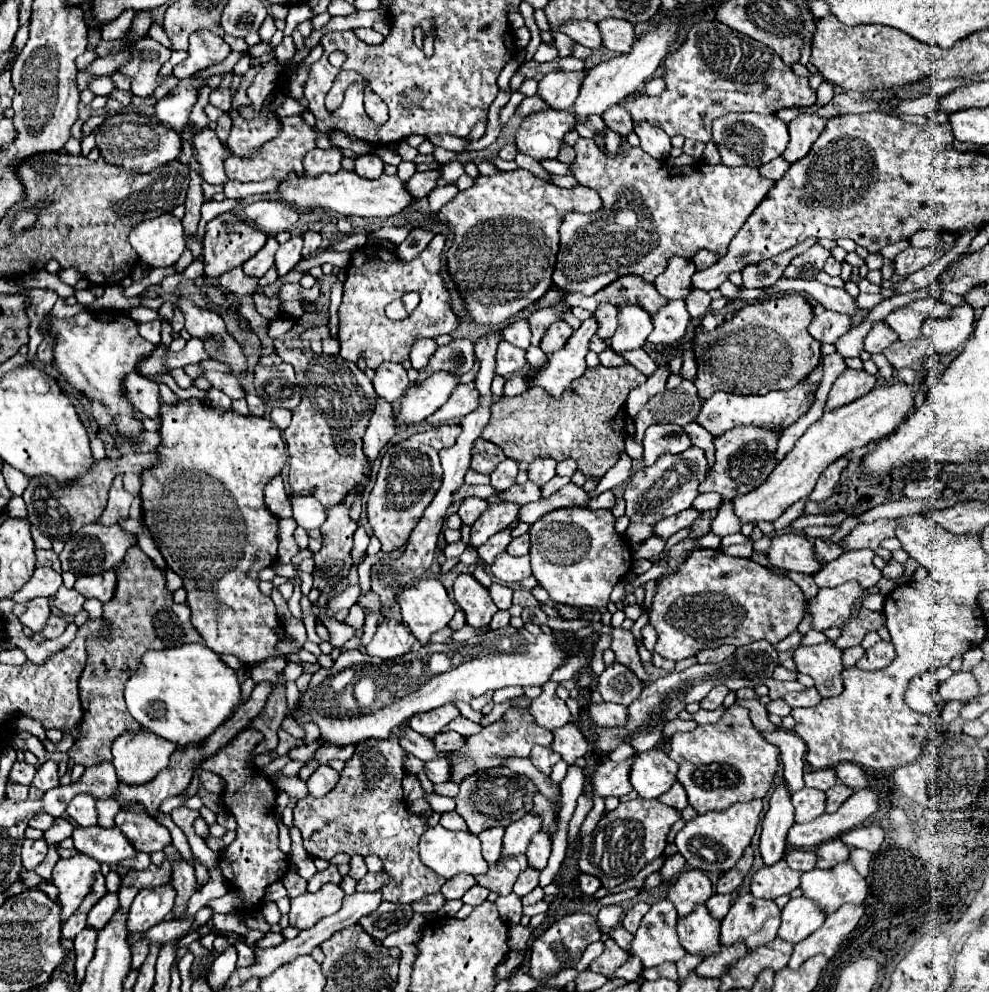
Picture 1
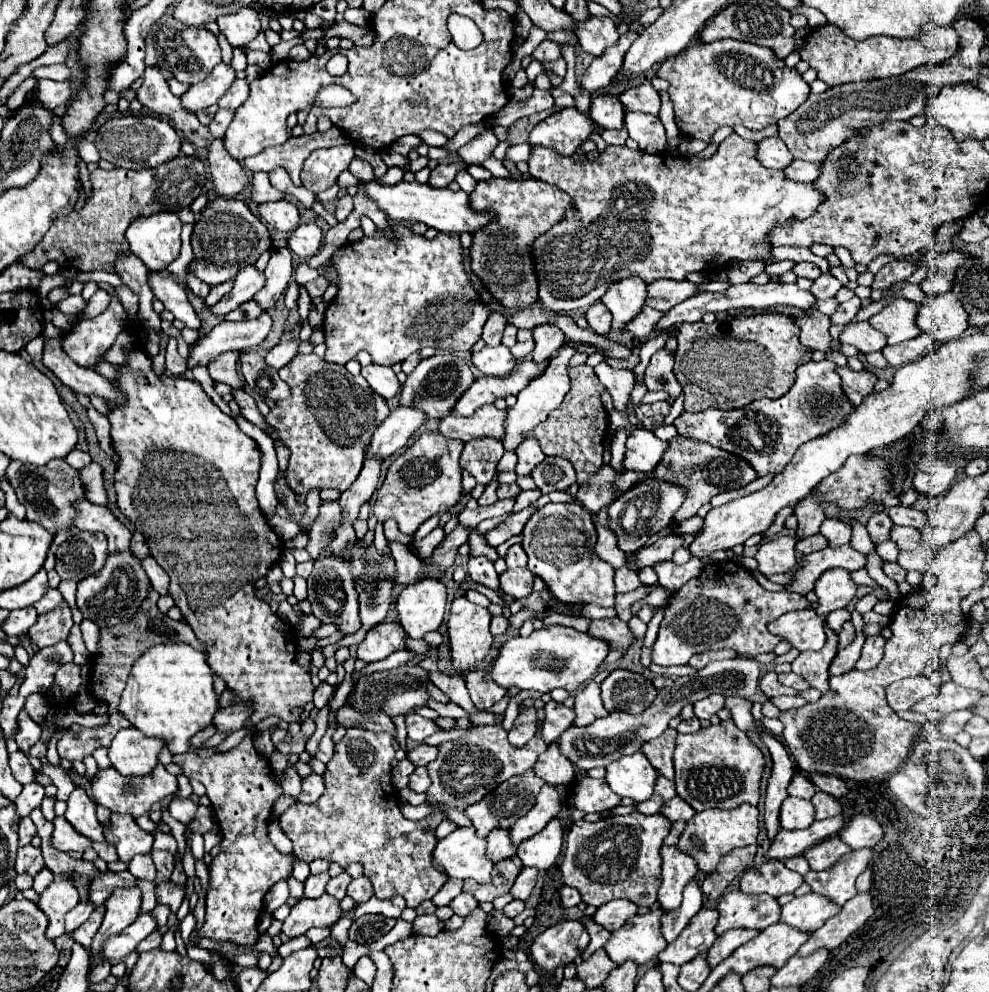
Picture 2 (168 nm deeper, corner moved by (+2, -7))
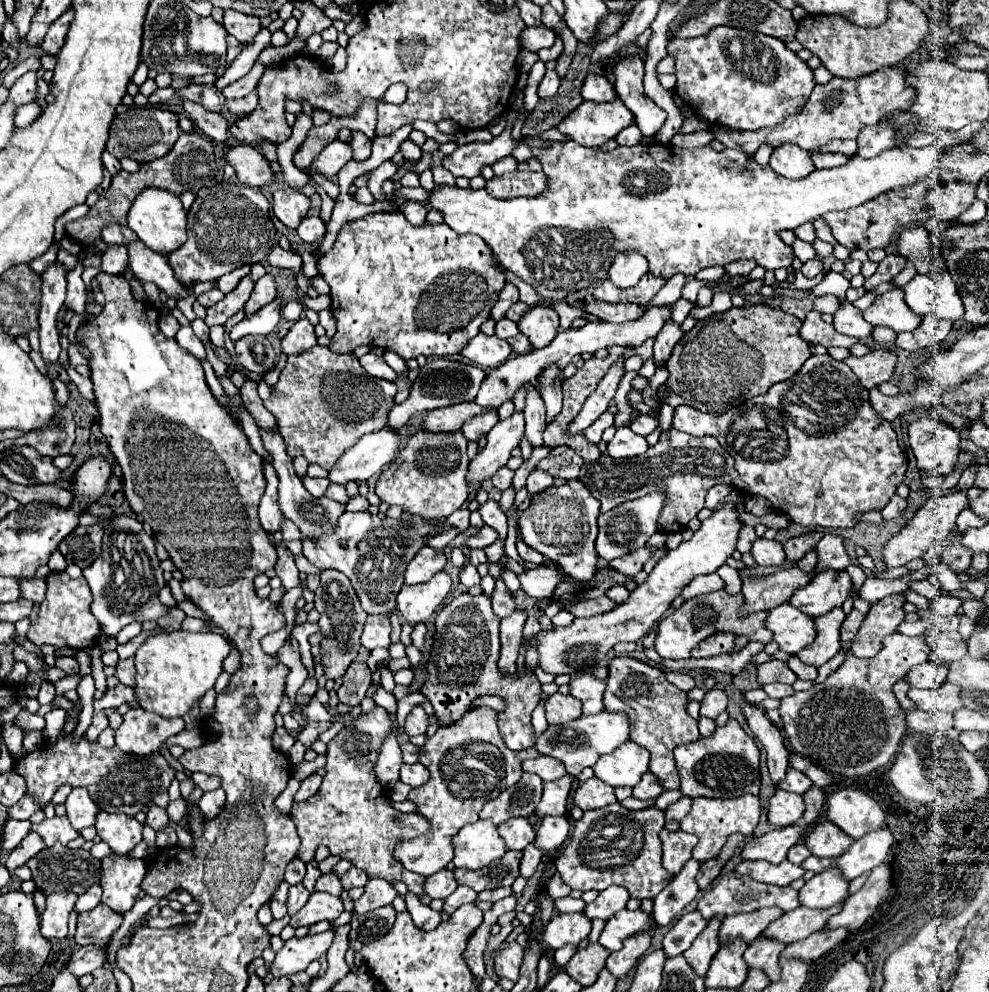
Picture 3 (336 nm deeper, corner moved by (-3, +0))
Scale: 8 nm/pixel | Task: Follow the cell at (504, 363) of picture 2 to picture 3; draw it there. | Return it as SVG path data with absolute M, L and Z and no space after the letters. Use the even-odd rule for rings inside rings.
M478 333L474 339L470 339L460 353L478 367L498 367L512 355L506 339L500 339L496 335L488 337L484 333Z

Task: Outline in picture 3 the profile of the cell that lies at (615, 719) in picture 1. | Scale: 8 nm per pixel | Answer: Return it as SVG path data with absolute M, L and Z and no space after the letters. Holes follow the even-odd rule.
M580 673L570 681L572 697L584 703L584 709L582 709L584 715L600 713L604 709L604 689L606 689L606 683L590 673Z

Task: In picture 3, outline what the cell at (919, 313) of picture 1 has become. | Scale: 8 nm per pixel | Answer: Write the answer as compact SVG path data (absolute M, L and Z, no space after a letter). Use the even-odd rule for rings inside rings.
M894 289L894 291L888 291L884 295L878 295L876 301L864 311L864 319L872 325L890 327L896 333L914 331L922 321L906 305L902 289Z

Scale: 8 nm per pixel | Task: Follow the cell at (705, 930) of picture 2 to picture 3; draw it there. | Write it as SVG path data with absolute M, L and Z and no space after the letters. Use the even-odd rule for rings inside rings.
M692 911L692 913L684 913L678 923L674 923L670 927L670 931L664 935L664 953L668 957L674 955L682 955L692 941L702 933L702 929L708 925L706 919L702 919L700 911Z

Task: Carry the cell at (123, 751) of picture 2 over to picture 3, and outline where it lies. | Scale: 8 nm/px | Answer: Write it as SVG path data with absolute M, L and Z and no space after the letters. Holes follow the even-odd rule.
M132 709L124 715L124 723L116 729L116 745L124 753L150 755L160 745L184 729L184 719L162 719L160 715Z

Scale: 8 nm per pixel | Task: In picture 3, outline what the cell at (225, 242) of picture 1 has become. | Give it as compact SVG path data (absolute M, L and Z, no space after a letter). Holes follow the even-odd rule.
M224 183L198 191L188 211L188 241L168 255L176 277L186 285L194 281L218 281L242 265L260 263L276 243L276 229L268 211L266 197L258 189L240 183Z

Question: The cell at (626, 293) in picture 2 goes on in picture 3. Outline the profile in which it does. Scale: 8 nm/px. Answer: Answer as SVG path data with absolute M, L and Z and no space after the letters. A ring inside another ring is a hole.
M620 253L616 255L608 277L610 281L620 287L620 289L630 289L638 285L638 279L642 279L642 275L648 273L648 263L642 255L638 253Z

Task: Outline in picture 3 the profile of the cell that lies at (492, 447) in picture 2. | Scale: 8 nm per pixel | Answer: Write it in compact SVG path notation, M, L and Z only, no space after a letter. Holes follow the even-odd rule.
M496 413L478 415L478 417L474 417L474 419L470 419L470 421L464 423L462 433L464 433L464 437L466 437L468 441L474 441L474 443L476 443L476 441L480 441L480 437L488 435L490 429L492 429L496 423L498 423L498 415L496 415Z

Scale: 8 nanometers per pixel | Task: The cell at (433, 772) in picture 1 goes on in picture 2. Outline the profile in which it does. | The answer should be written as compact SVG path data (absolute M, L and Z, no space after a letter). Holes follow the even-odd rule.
M421 766L421 768L415 768L415 772L409 776L409 784L407 784L411 790L415 792L427 792L427 788L431 786L429 782L429 776L427 776L427 770Z

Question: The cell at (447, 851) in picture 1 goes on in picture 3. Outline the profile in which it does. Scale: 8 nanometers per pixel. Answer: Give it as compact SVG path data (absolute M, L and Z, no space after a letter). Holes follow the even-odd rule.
M478 819L476 823L464 825L454 837L454 865L458 869L488 867L490 863L502 859L506 853L506 845L500 839L496 825L490 819Z

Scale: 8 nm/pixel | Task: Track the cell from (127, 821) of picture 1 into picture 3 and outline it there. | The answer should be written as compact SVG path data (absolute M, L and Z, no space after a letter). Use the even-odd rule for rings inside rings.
M100 811L96 815L96 831L116 855L128 855L140 841L144 825L128 815L114 815Z

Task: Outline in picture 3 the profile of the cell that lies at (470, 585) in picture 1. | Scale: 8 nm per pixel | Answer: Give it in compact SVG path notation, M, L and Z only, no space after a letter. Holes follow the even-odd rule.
M458 595L454 601L450 601L448 605L444 605L444 609L438 613L436 617L436 635L434 635L434 647L432 647L432 657L428 659L428 679L422 685L422 693L428 697L428 701L432 703L436 717L440 717L442 725L452 725L456 723L468 709L470 709L470 701L474 701L480 695L498 695L506 701L506 711L498 713L498 727L500 733L504 737L504 743L514 749L528 749L530 745L534 745L534 733L532 733L532 725L530 725L530 715L534 711L534 707L540 701L542 695L542 685L538 683L536 675L526 671L526 677L520 679L518 675L502 675L498 671L498 655L500 655L500 639L498 639L498 619L492 611L492 603L488 595Z

